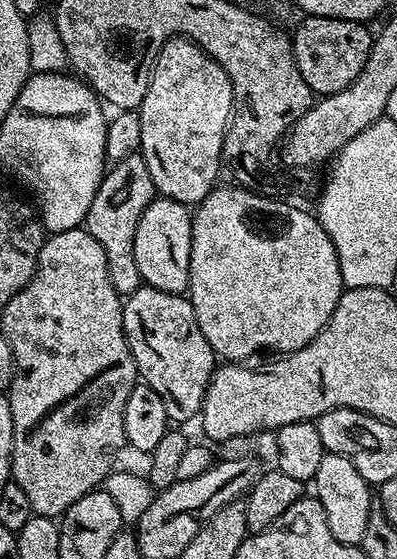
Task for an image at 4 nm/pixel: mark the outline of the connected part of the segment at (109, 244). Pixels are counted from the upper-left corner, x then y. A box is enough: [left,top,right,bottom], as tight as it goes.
[85,154,156,298]

